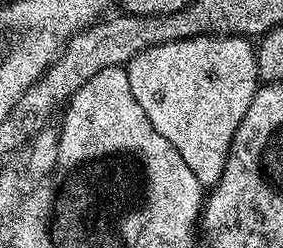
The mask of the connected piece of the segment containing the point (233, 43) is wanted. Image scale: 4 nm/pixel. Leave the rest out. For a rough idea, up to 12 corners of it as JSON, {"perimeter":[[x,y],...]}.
{"perimeter":[[205,34],[124,69],[204,188],[260,85],[255,43]]}

